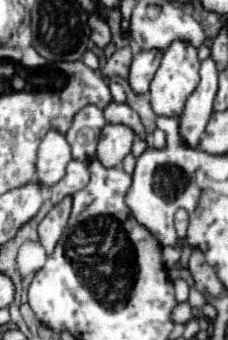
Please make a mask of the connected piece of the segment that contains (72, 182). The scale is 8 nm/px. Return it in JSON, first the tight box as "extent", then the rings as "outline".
{"extent":[51,160,89,204],"outline":[[[71,160],[67,164],[67,172],[65,176],[51,186],[51,202],[57,204],[57,200],[61,200],[61,196],[73,196],[77,190],[85,188],[89,184],[89,170],[87,170],[87,162],[81,160]]]}

